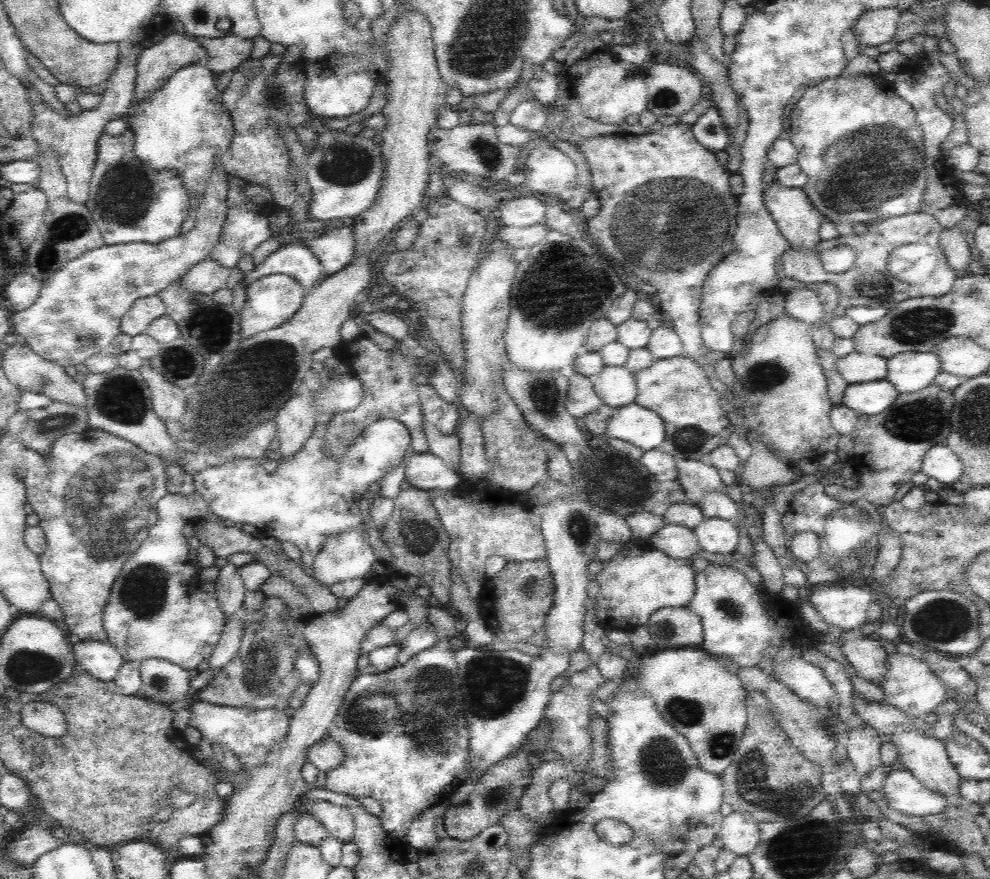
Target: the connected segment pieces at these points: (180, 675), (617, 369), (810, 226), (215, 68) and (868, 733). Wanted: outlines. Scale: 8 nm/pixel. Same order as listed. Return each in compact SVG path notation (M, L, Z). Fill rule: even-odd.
M148 658L140 661L142 679L141 694L144 698L168 704L172 708L184 707L186 696L194 696L190 690L188 671L164 658Z
M606 366L592 378L593 389L613 409L634 403L637 395L634 373L624 366Z
M777 180L764 191L764 204L776 222L782 236L794 250L806 250L820 241L820 224L824 221L822 214L812 206L812 202L803 188L784 187Z
M226 35L224 38L196 37L200 41L206 53L208 68L216 76L224 73L232 73L239 68L244 60L250 57L252 52L252 39L242 38L236 35Z
M871 726L850 728L845 746L849 759L861 778L881 765L879 750L885 740L885 737Z

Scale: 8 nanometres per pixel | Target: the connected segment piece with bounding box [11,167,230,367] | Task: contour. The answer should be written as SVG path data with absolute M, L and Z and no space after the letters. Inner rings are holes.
M220 167L215 168L206 192L197 202L196 222L188 232L181 232L156 244L128 243L112 246L105 244L67 262L60 270L42 281L39 297L32 306L21 311L13 311L12 332L23 339L38 356L56 362L62 367L84 364L93 354L107 352L116 336L121 333L122 316L130 310L137 298L157 295L169 284L184 276L195 264L210 257L212 249L218 244L228 216L230 208L227 203L228 189L228 173Z

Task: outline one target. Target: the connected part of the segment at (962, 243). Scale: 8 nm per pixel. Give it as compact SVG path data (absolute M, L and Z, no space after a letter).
M953 226L943 229L939 243L948 264L956 271L956 276L963 277L969 274L968 264L972 261L970 249L973 245L971 237L959 227Z

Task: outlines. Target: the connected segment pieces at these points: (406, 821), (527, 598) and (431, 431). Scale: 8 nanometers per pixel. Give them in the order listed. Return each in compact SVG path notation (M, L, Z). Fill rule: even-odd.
M436 607L430 608L427 621L438 629L439 641L432 648L414 654L402 666L396 665L384 672L371 670L358 674L346 692L332 724L326 730L326 736L344 749L344 760L327 772L323 787L358 799L371 796L378 800L382 807L379 815L382 829L390 834L392 840L401 843L416 816L430 806L449 800L453 792L465 782L466 774L470 770L470 731L468 721L464 720L461 679L458 676L454 652L448 644L448 638L452 638L454 634L456 622L450 612Z
M546 559L525 562L508 561L503 570L492 578L486 578L482 588L482 597L478 600L479 617L482 618L488 628L494 633L490 646L498 652L516 649L520 642L528 642L543 646L546 640L546 618L552 610L555 598L555 585L553 575Z
M426 420L423 422L423 427L428 439L429 452L440 457L448 468L456 471L461 459L459 438L455 433L441 433Z

